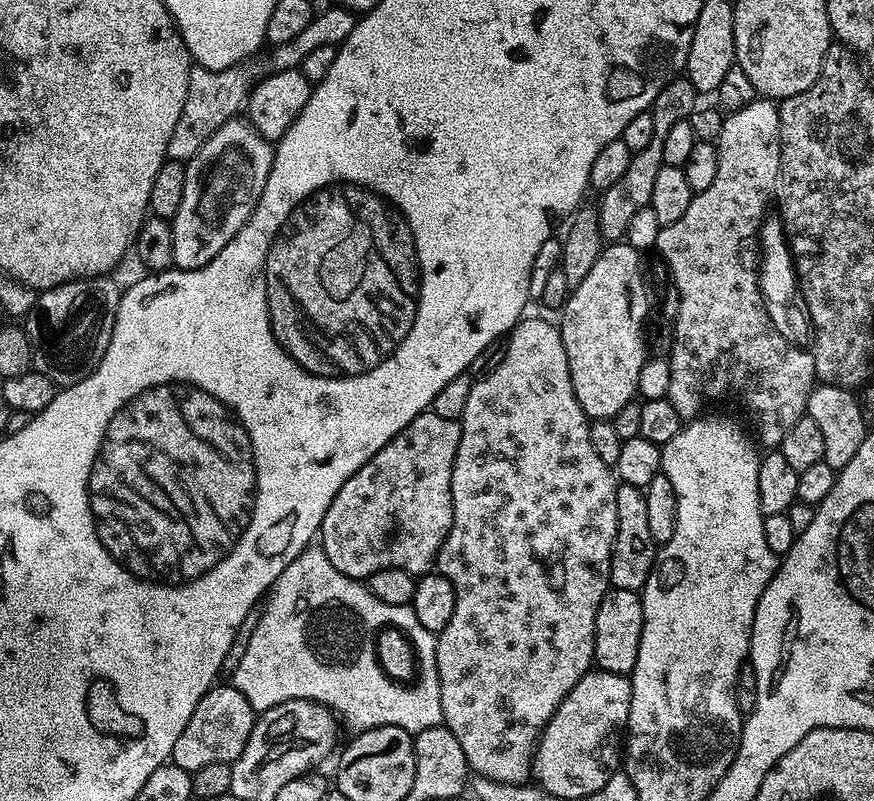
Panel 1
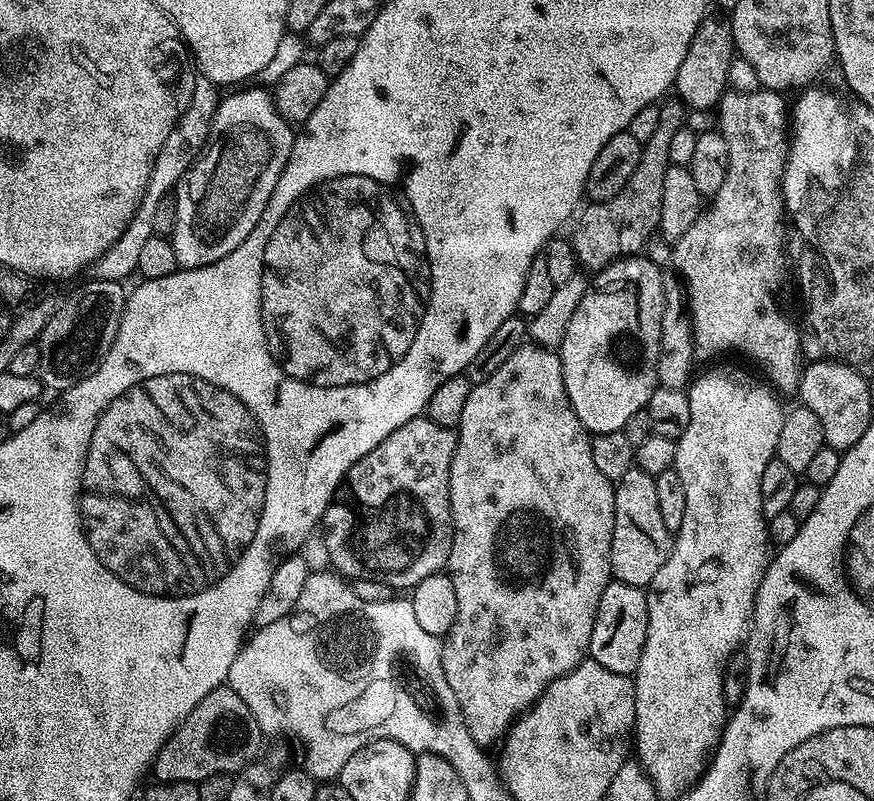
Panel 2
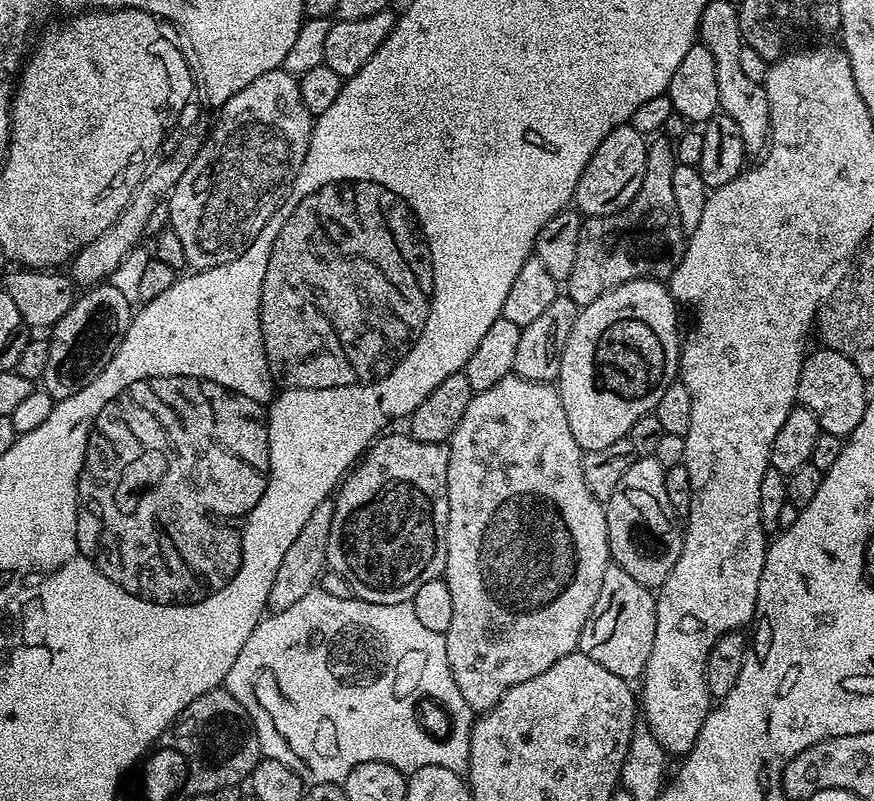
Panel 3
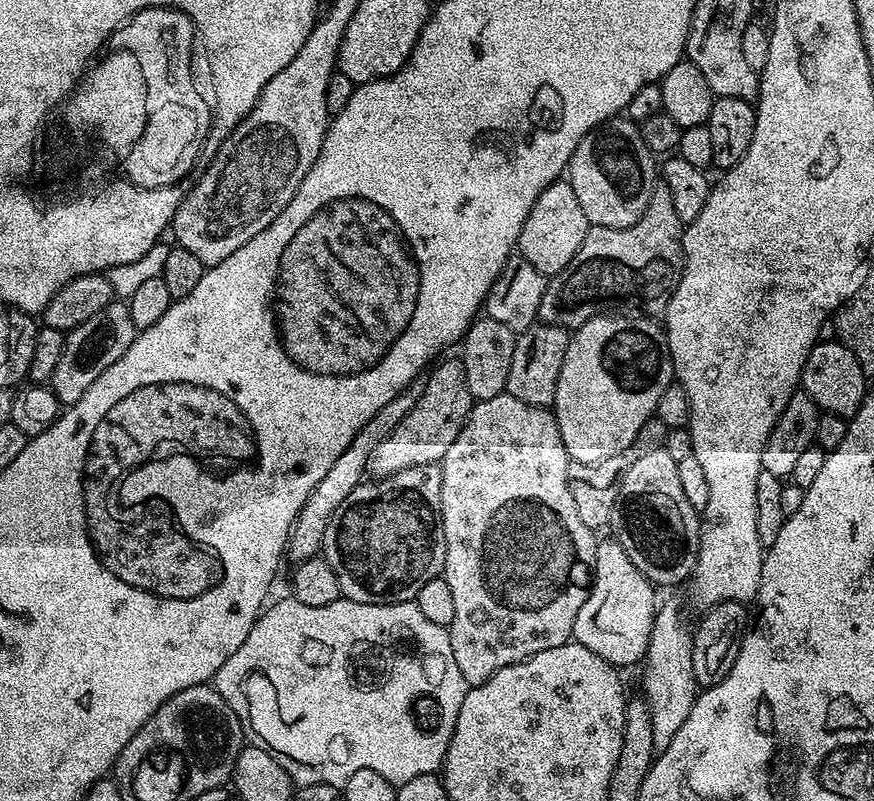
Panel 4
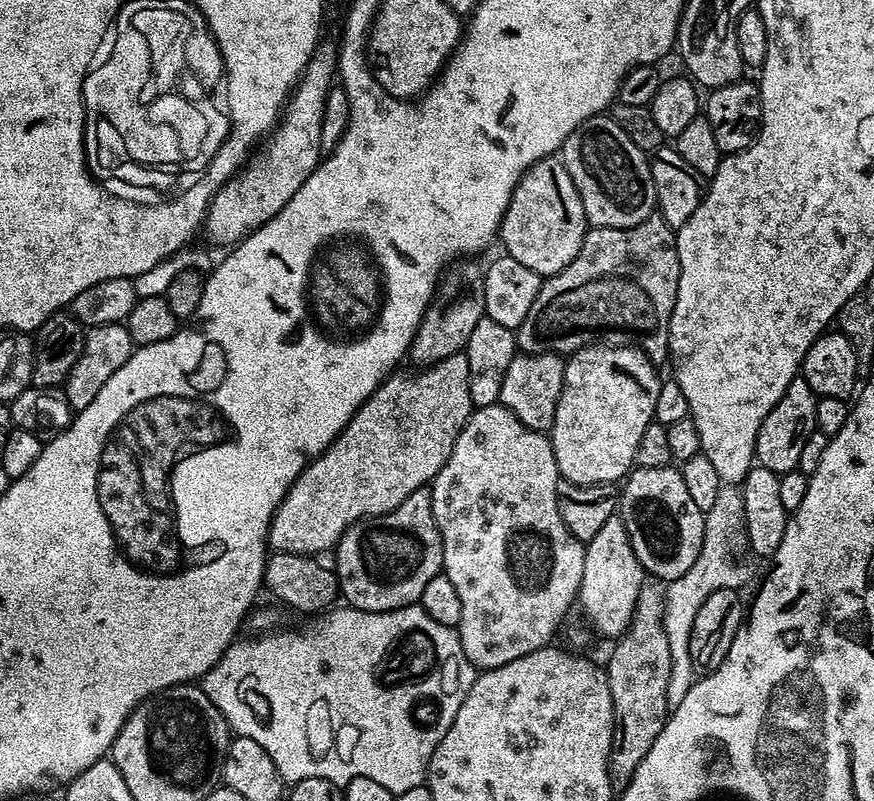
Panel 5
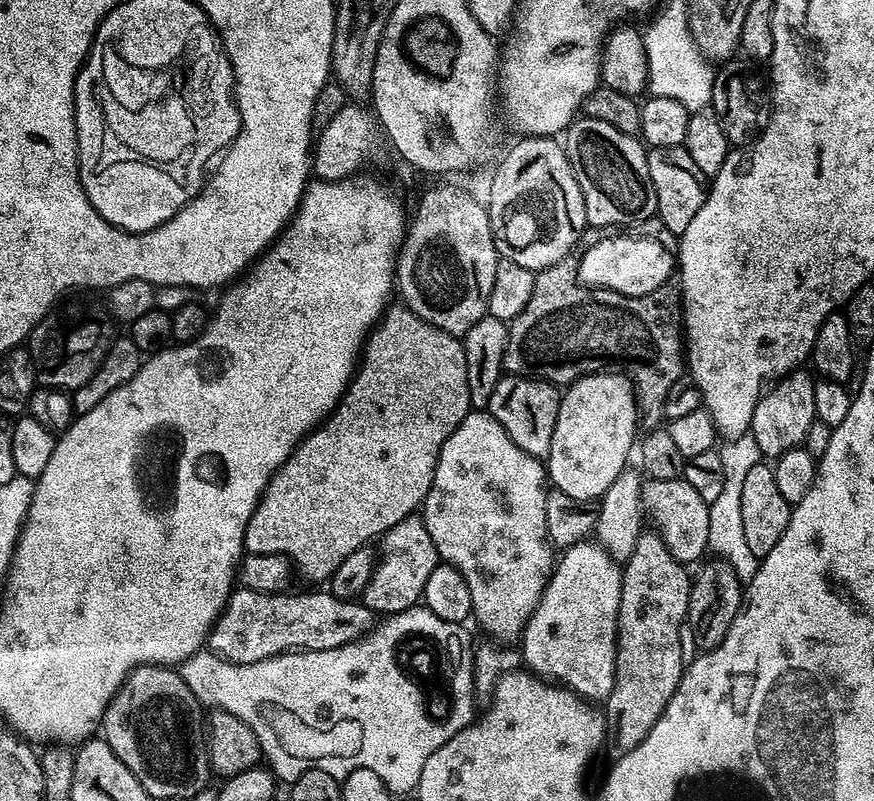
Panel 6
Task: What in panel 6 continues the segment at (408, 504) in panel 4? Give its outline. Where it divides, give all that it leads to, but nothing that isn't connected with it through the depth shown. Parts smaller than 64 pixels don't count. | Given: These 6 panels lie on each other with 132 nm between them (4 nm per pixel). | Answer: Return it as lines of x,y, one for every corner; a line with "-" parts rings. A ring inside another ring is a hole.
413,514
385,532
382,543
384,549
379,549
376,569
362,597
363,604
377,614
395,614
417,607
424,595
426,578
430,578
438,563
436,547
430,542
430,530
426,530
419,515

